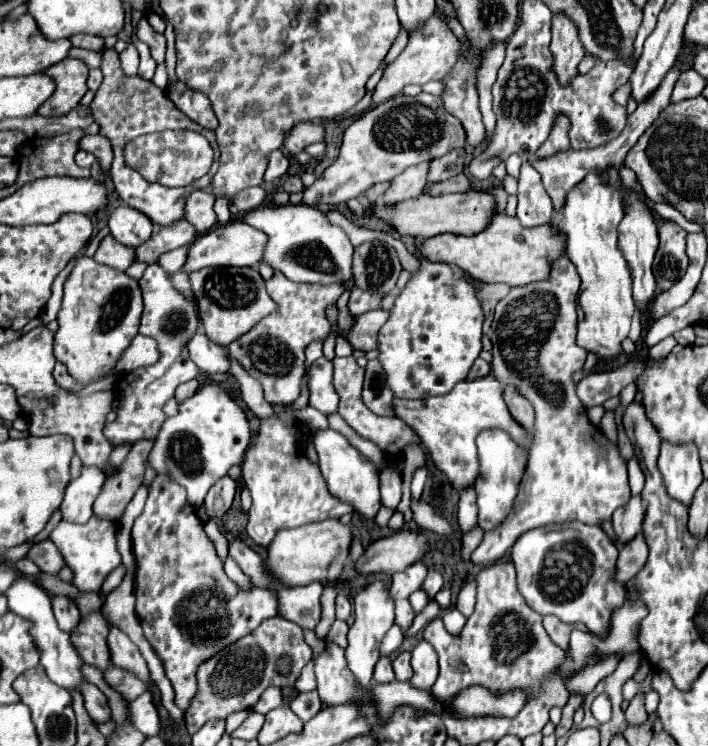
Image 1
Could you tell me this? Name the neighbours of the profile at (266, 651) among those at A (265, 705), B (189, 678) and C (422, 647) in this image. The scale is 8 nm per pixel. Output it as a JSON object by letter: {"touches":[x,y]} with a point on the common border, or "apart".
{"A":{"touches":[262,694]},"B":{"touches":[218,654]},"C":"apart"}

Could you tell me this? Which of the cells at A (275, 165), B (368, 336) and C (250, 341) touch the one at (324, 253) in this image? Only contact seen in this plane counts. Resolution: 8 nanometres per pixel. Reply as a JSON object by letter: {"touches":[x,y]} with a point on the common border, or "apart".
{"A":"apart","B":"apart","C":{"touches":[309,282]}}

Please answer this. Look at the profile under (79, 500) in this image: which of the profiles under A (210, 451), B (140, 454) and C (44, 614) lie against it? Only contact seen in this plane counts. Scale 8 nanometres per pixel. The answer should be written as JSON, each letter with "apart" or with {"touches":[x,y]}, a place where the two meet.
{"A":"apart","B":{"touches":[98,494]},"C":"apart"}

